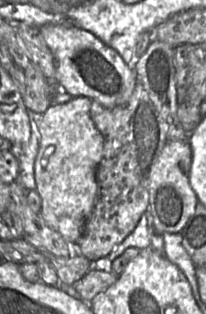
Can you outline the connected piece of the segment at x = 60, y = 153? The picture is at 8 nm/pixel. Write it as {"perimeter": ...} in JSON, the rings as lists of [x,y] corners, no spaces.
{"perimeter":[[[72,97],[62,104],[51,104],[39,124],[40,145],[34,165],[36,190],[41,200],[40,215],[46,224],[62,235],[69,244],[76,245],[94,206],[97,195],[97,167],[103,156],[104,139],[90,116],[91,99]]]}

